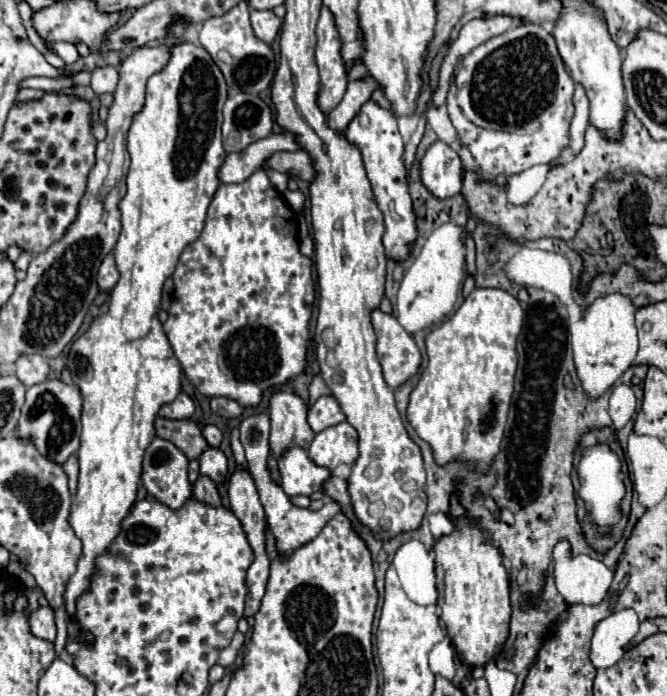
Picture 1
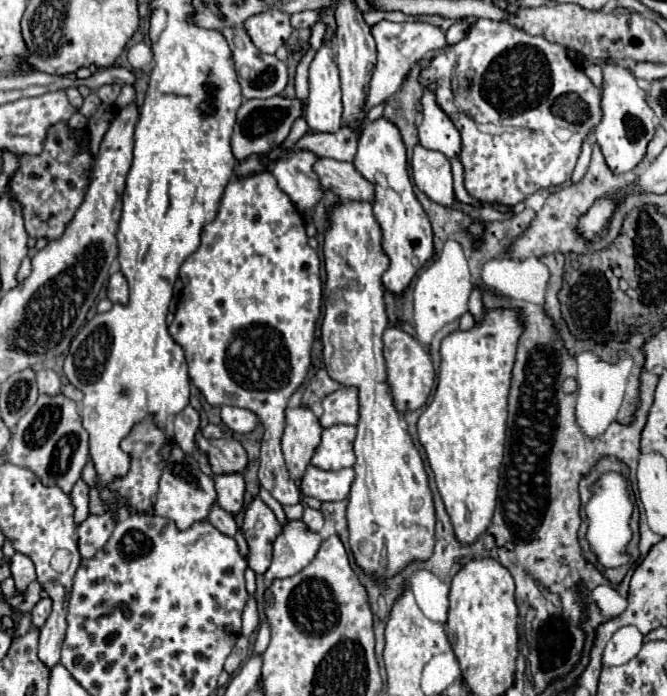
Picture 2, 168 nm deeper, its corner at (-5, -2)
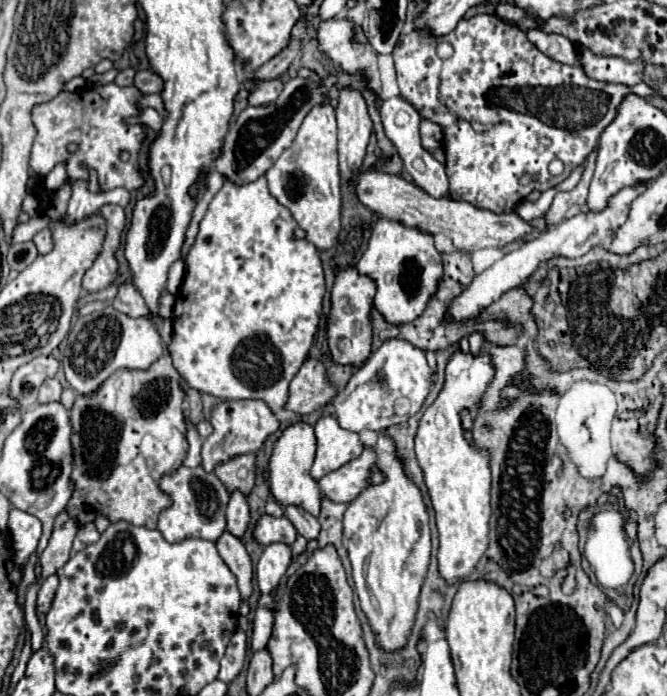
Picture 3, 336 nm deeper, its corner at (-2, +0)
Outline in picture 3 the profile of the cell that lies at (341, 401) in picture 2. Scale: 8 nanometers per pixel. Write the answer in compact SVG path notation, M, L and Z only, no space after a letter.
M390 338L384 340L380 348L372 352L370 360L352 374L348 384L330 402L330 410L346 430L382 430L406 422L422 408L430 392L430 378L432 370L424 352L406 340Z

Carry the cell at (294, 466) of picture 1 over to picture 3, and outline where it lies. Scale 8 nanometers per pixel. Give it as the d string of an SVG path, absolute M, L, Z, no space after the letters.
M370 448L362 452L360 458L354 458L352 462L344 464L342 468L326 474L324 478L318 480L320 492L332 500L332 502L350 502L362 488L368 484L382 482L380 472L372 472L372 466L376 462L376 456Z

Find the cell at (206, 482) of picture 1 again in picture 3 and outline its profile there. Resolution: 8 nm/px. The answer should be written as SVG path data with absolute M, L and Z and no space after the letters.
M222 532L222 536L216 540L216 548L228 568L236 574L242 598L248 600L252 594L252 564L244 544L230 532Z

